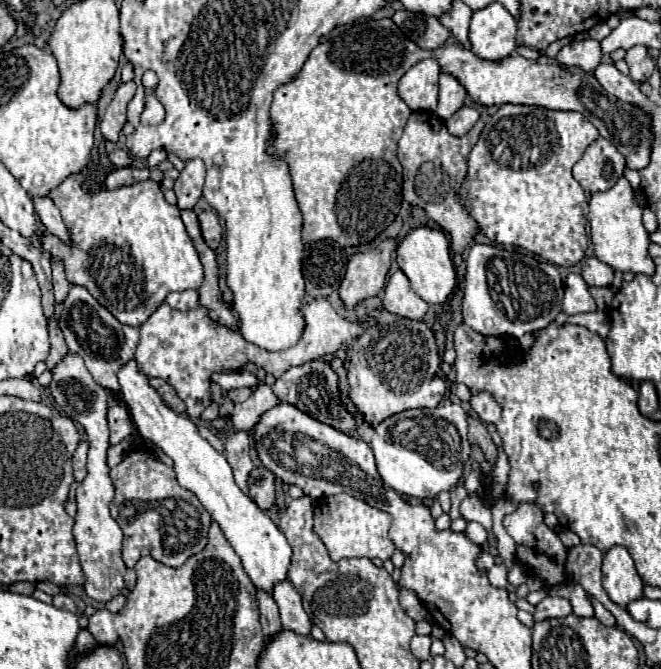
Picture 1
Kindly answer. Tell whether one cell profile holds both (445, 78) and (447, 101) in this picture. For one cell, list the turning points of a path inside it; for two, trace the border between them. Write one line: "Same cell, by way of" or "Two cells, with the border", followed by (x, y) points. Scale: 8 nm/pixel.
Same cell, by way of (446, 100)

